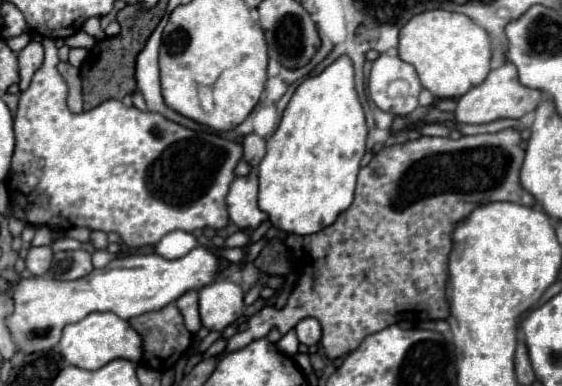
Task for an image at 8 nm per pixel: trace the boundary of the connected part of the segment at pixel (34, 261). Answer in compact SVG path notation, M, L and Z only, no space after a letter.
M40 246L40 248L30 248L28 256L26 256L26 268L34 274L34 276L44 276L50 268L52 262L52 248L50 246Z

